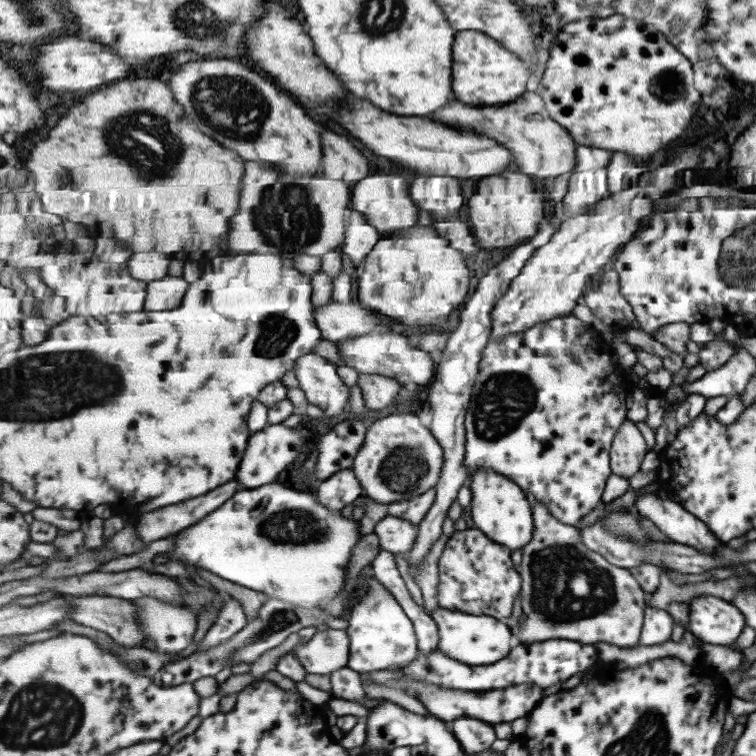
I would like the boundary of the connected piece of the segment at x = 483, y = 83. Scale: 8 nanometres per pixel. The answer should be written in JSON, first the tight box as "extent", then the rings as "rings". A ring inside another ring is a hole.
{"extent":[453,30,530,106],"rings":[[[469,30],[457,34],[457,44],[453,46],[453,90],[465,104],[493,106],[516,101],[527,92],[530,69],[530,63],[519,54],[501,46],[483,32]]]}

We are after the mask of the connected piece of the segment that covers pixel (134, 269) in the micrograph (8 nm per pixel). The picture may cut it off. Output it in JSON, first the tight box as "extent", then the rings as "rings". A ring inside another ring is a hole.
{"extent":[127,252,172,283],"rings":[[[133,252],[127,261],[131,276],[146,283],[165,278],[171,262],[172,258],[157,252]]]}

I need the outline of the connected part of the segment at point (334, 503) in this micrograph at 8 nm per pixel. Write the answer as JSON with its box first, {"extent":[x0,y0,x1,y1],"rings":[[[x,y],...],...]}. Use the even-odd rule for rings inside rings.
{"extent":[319,469,363,512],"rings":[[[351,469],[333,474],[319,488],[319,500],[333,512],[343,510],[351,502],[354,503],[359,496],[363,496],[363,486]]]}

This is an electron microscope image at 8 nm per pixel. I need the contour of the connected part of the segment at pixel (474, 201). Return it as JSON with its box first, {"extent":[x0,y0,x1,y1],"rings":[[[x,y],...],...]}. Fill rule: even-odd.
{"extent":[469,172,545,248],"rings":[[[503,172],[501,176],[483,178],[475,194],[469,198],[469,214],[475,236],[483,248],[507,248],[519,244],[525,238],[533,238],[537,234],[537,226],[545,217],[545,196],[542,185],[528,174],[519,172]]]}

